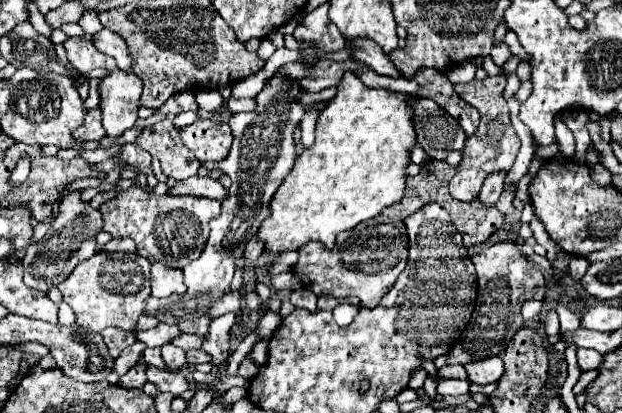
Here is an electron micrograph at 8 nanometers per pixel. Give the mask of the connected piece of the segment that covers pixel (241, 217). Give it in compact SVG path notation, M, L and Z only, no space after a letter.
M275 78L257 94L257 110L247 114L233 114L229 126L233 130L233 146L229 156L217 164L231 180L229 198L223 202L221 216L209 222L211 234L207 246L199 260L185 266L187 292L183 296L169 296L157 300L147 298L149 316L167 318L167 324L179 324L183 320L201 318L207 310L229 290L235 272L235 258L243 256L245 244L253 234L257 234L261 222L269 216L269 202L295 164L297 150L293 142L293 130L303 118L303 106L295 104L301 90L293 82L277 82Z

